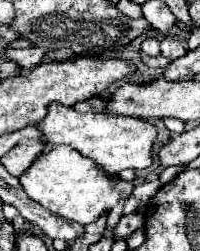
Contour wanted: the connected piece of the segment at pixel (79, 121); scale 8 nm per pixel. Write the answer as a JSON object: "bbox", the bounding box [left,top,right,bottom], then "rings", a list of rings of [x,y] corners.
{"bbox":[39,103,157,175],"rings":[[[53,103],[49,105],[45,119],[39,123],[39,129],[43,131],[45,149],[53,145],[69,145],[81,155],[99,163],[111,175],[117,175],[123,169],[147,169],[153,163],[157,129],[145,119],[109,113],[79,113],[73,107]]]}

